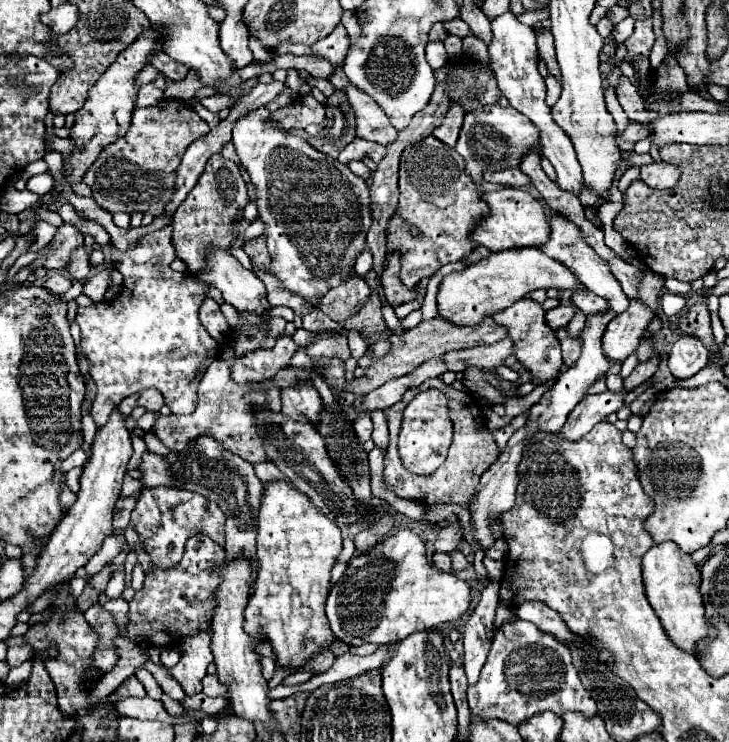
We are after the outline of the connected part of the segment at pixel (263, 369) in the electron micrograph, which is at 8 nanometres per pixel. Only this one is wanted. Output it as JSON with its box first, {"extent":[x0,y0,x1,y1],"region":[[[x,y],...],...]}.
{"extent":[231,335,299,383],"region":[[[283,335],[277,339],[273,349],[259,349],[246,353],[238,361],[237,365],[233,365],[231,376],[234,381],[245,383],[245,381],[263,381],[263,379],[271,379],[277,375],[279,369],[283,369],[291,355],[299,349],[299,345],[293,341],[293,337]]]}

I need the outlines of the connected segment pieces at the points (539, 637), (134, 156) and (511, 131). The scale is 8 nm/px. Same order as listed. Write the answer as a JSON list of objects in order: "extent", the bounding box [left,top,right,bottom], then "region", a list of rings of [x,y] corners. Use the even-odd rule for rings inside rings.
[{"extent":[467,619,597,725],"region":[[[523,619],[503,623],[495,631],[489,657],[481,669],[479,681],[469,685],[467,699],[473,715],[481,719],[497,717],[513,725],[519,725],[541,711],[553,711],[557,715],[567,709],[583,711],[585,715],[597,713],[595,701],[587,695],[571,665],[569,649],[551,633],[541,633],[537,625]]]},{"extent":[83,99,209,217],"region":[[[161,99],[155,105],[135,109],[125,137],[119,137],[99,153],[83,181],[93,189],[97,205],[109,213],[141,211],[157,217],[173,193],[173,171],[185,149],[205,133],[209,133],[209,125],[181,99]]]},{"extent":[455,105,539,181],"region":[[[483,105],[481,109],[465,113],[463,127],[461,127],[455,149],[467,161],[467,173],[475,181],[479,181],[483,171],[519,167],[521,157],[529,149],[535,149],[537,141],[539,141],[539,133],[535,125],[525,115],[521,115],[517,109],[503,107],[503,105]]]}]

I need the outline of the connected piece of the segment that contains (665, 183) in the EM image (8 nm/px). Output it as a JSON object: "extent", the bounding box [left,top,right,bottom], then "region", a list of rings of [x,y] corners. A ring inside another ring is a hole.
{"extent":[641,163,681,189],"region":[[[651,163],[641,167],[641,181],[653,189],[671,189],[681,177],[681,169],[671,163]]]}

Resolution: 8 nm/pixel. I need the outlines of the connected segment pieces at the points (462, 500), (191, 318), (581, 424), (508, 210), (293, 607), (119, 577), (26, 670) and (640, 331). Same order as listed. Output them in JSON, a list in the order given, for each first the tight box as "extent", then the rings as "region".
[{"extent":[383,381,497,511],"region":[[[437,381],[437,387],[449,397],[449,417],[453,421],[453,443],[449,447],[447,461],[435,473],[431,473],[429,477],[413,475],[401,465],[401,459],[399,459],[399,453],[397,453],[397,435],[399,435],[399,427],[401,427],[403,407],[413,397],[411,395],[413,391],[407,391],[405,397],[399,403],[385,409],[387,423],[389,423],[389,447],[387,447],[387,453],[385,453],[385,471],[383,471],[385,487],[401,499],[415,499],[415,501],[421,501],[425,505],[437,505],[437,503],[461,505],[463,509],[471,511],[469,503],[473,501],[473,497],[477,493],[479,477],[497,459],[497,445],[495,445],[491,431],[485,429],[485,421],[481,417],[481,411],[477,407],[475,399],[469,393],[457,391],[455,387],[447,387],[441,381]]]},{"extent":[77,225,217,425],"region":[[[171,225],[145,235],[135,247],[127,249],[125,253],[117,253],[113,249],[111,257],[113,261],[117,261],[117,269],[121,271],[121,275],[125,275],[123,291],[111,301],[101,301],[91,307],[77,309],[81,347],[91,361],[91,377],[97,385],[97,397],[93,401],[91,417],[97,425],[105,425],[109,413],[121,403],[123,397],[129,397],[145,387],[159,389],[173,413],[191,413],[197,401],[197,385],[205,375],[205,369],[217,357],[215,341],[213,337],[209,337],[207,329],[199,323],[197,317],[199,305],[205,299],[205,285],[201,281],[193,281],[191,273],[175,273],[169,269],[171,261],[175,259]]]},{"extent":[561,389,629,441],"region":[[[621,389],[621,391],[603,391],[603,393],[595,393],[595,395],[585,395],[581,399],[581,403],[577,405],[577,409],[573,409],[573,413],[569,413],[567,423],[561,429],[561,435],[577,441],[581,439],[585,433],[589,433],[599,421],[603,421],[607,415],[617,413],[623,407],[623,399],[629,391]]]},{"extent":[473,189,549,251],"region":[[[501,189],[491,193],[481,193],[481,199],[489,203],[491,213],[487,219],[483,219],[477,229],[473,231],[473,241],[477,245],[483,245],[491,251],[507,251],[507,249],[519,249],[519,247],[539,247],[545,241],[549,241],[549,219],[541,207],[541,203],[529,195],[523,189]]]},{"extent":[245,481,341,667],"region":[[[269,481],[263,483],[263,499],[259,507],[259,529],[257,529],[257,579],[255,591],[249,597],[245,609],[245,633],[251,637],[265,637],[273,643],[273,651],[279,659],[279,667],[299,667],[311,655],[321,653],[335,639],[327,615],[325,615],[325,599],[329,593],[329,577],[331,567],[335,565],[337,555],[341,553],[341,529],[335,521],[329,521],[321,509],[305,497],[305,493],[297,491],[289,481]]]},{"extent":[105,567,125,599],"region":[[[119,567],[119,569],[113,573],[111,581],[107,583],[105,593],[107,593],[107,597],[115,599],[115,597],[119,597],[119,595],[123,593],[123,589],[125,589],[125,569],[123,569],[123,567]]]},{"extent":[5,661,31,685],"region":[[[25,661],[23,665],[11,667],[5,683],[7,683],[7,685],[19,685],[19,683],[23,683],[23,681],[29,679],[29,673],[31,673],[31,661]]]},{"extent":[603,299,655,361],"region":[[[629,299],[629,309],[615,315],[603,335],[603,352],[613,361],[623,361],[627,355],[637,351],[637,345],[647,333],[647,325],[655,313],[641,299]]]}]

